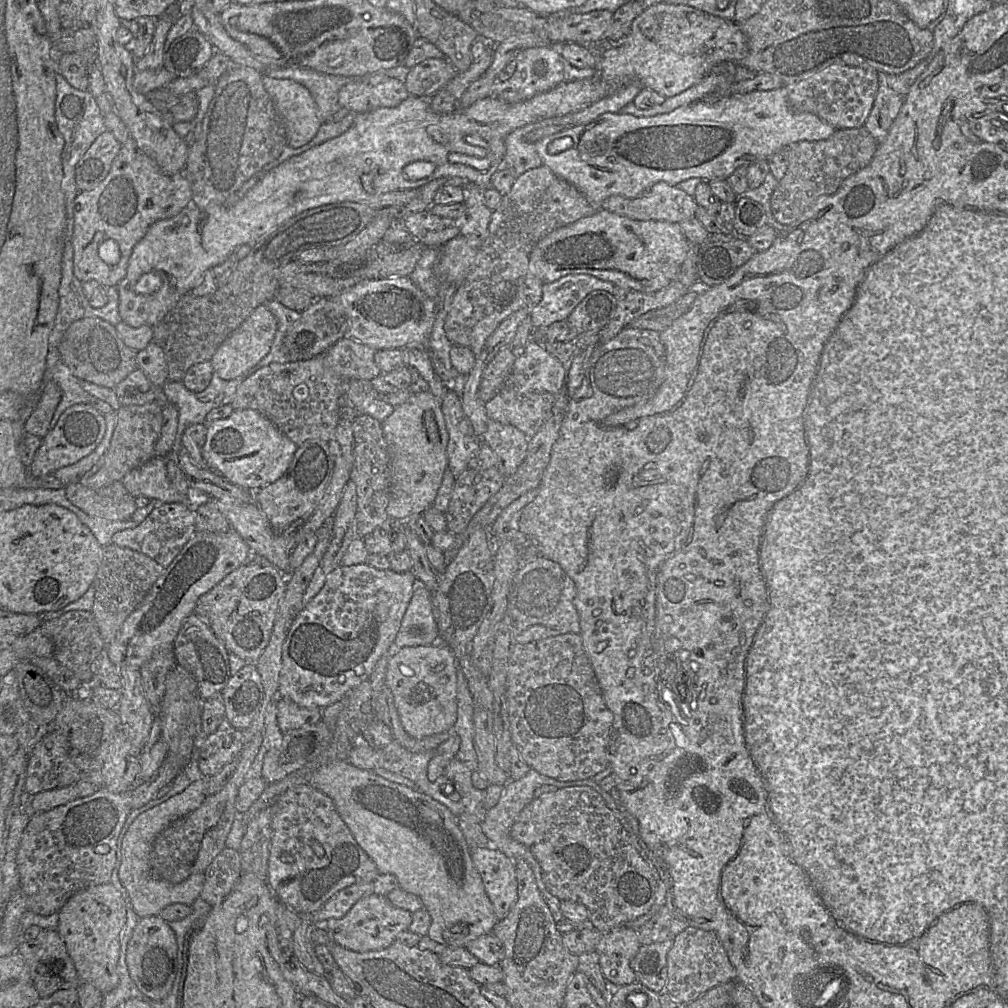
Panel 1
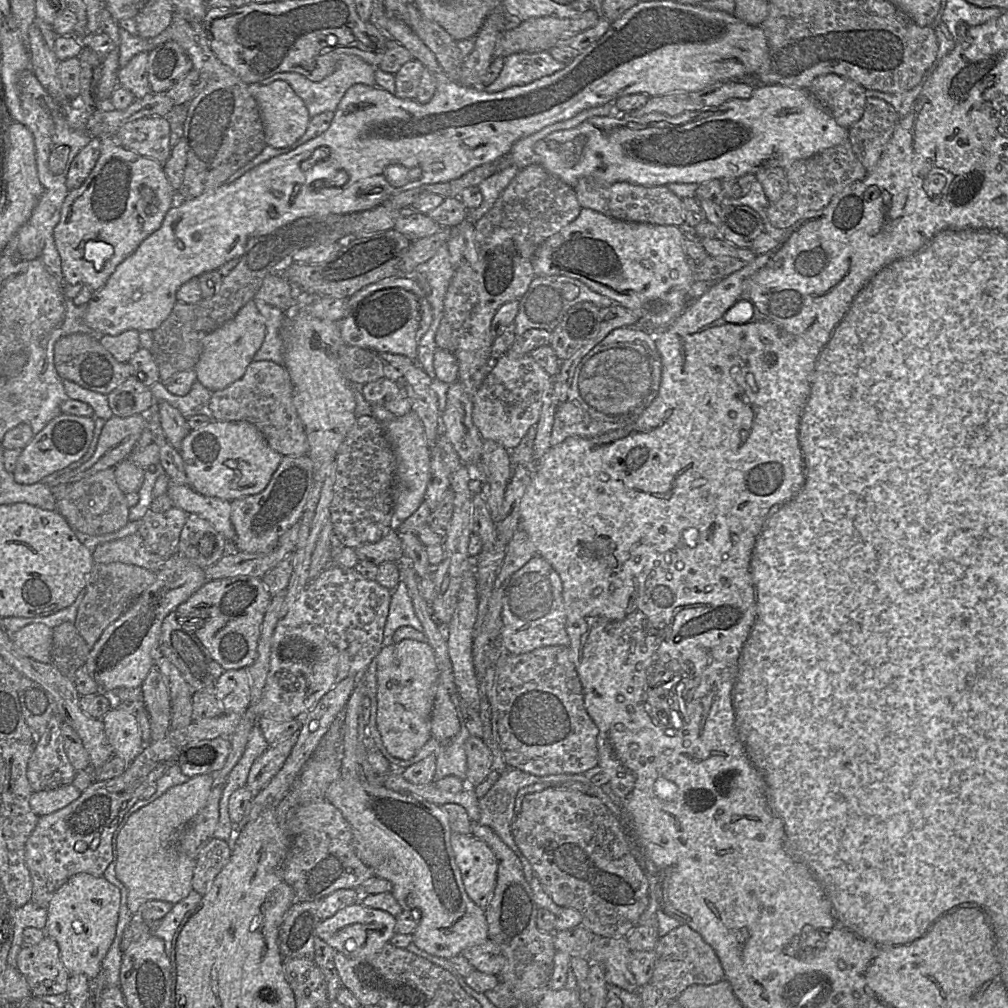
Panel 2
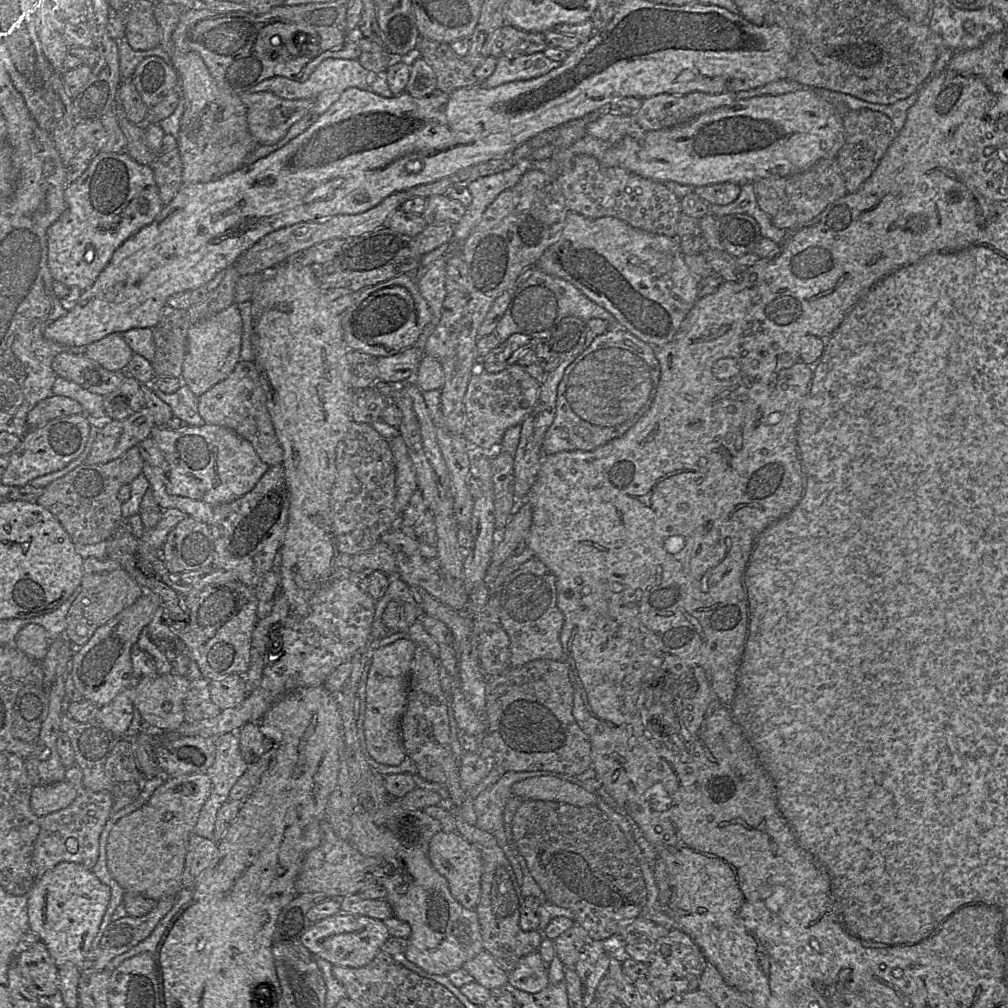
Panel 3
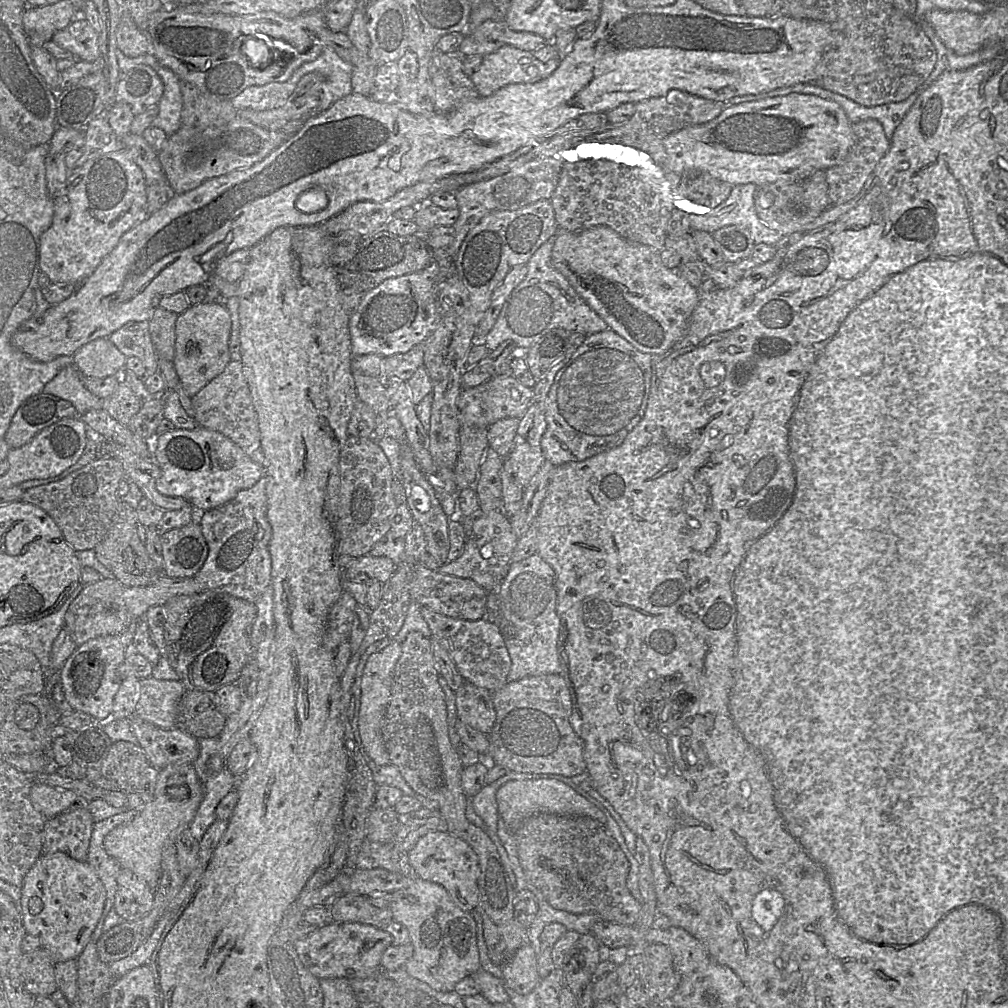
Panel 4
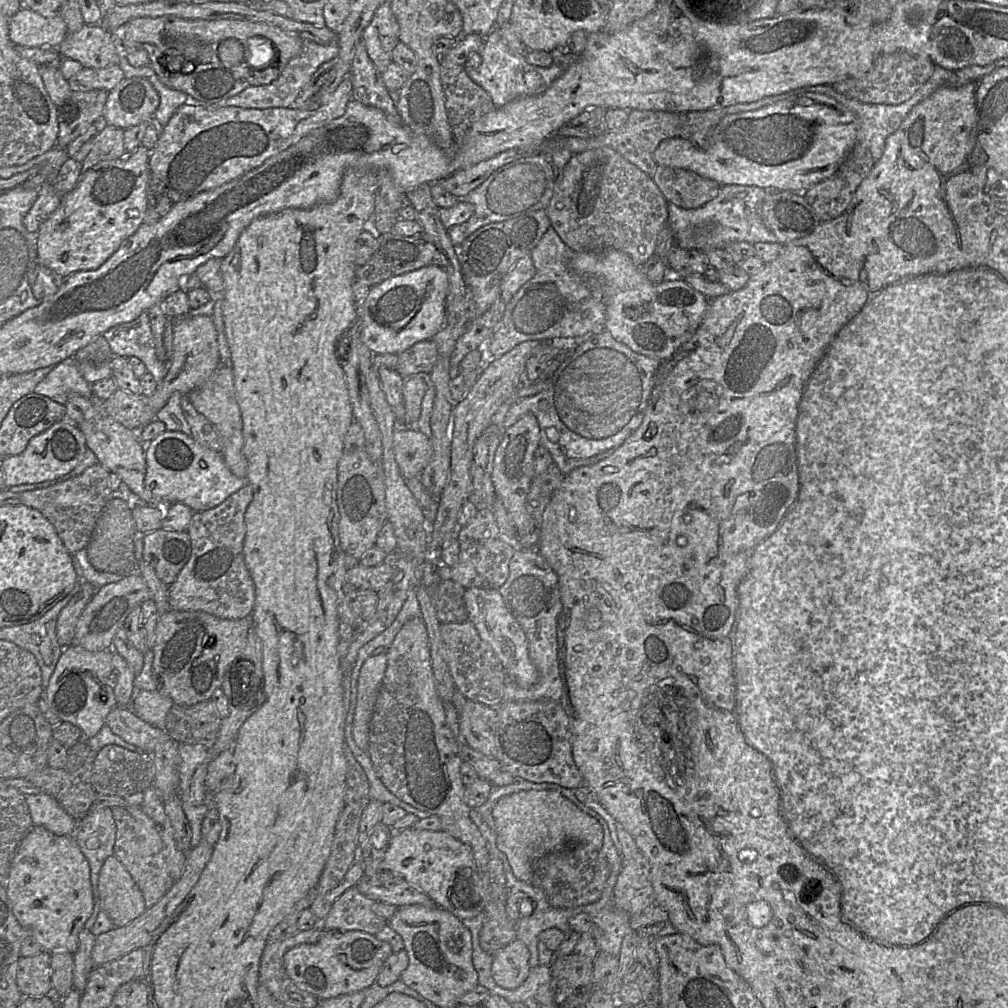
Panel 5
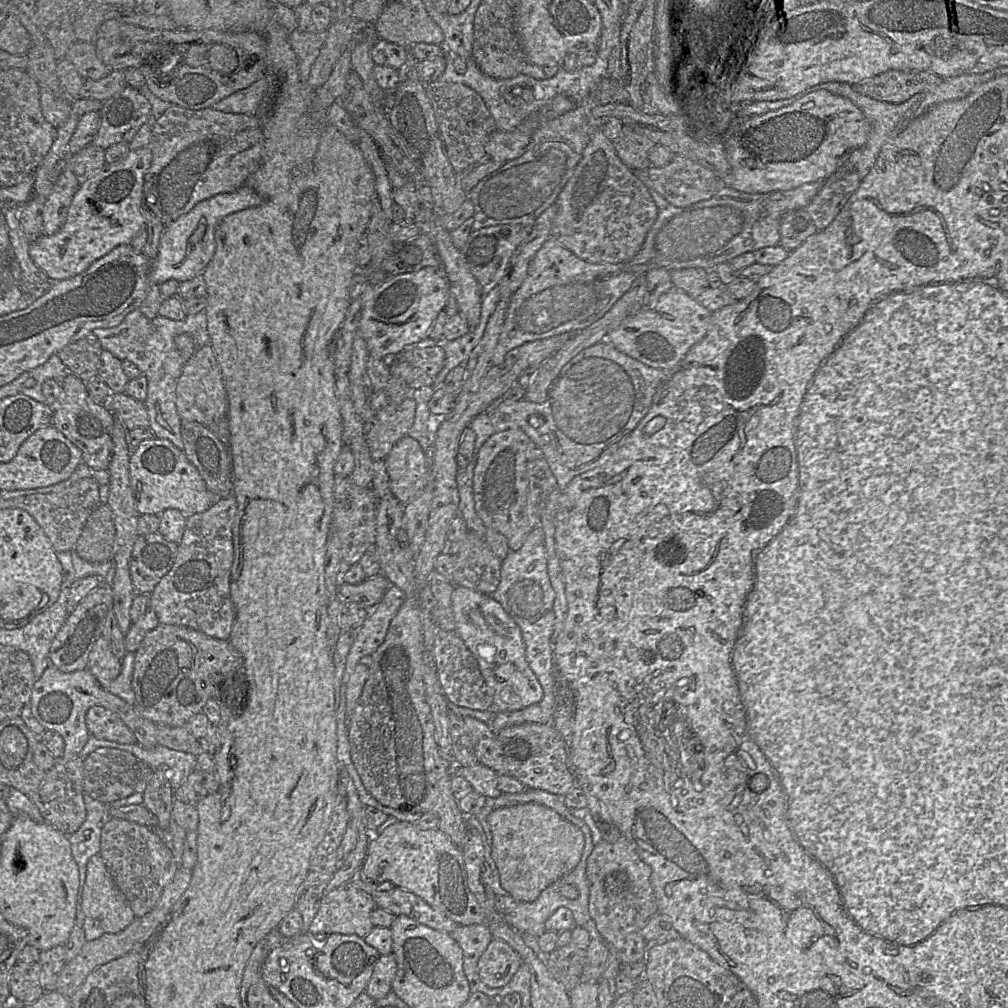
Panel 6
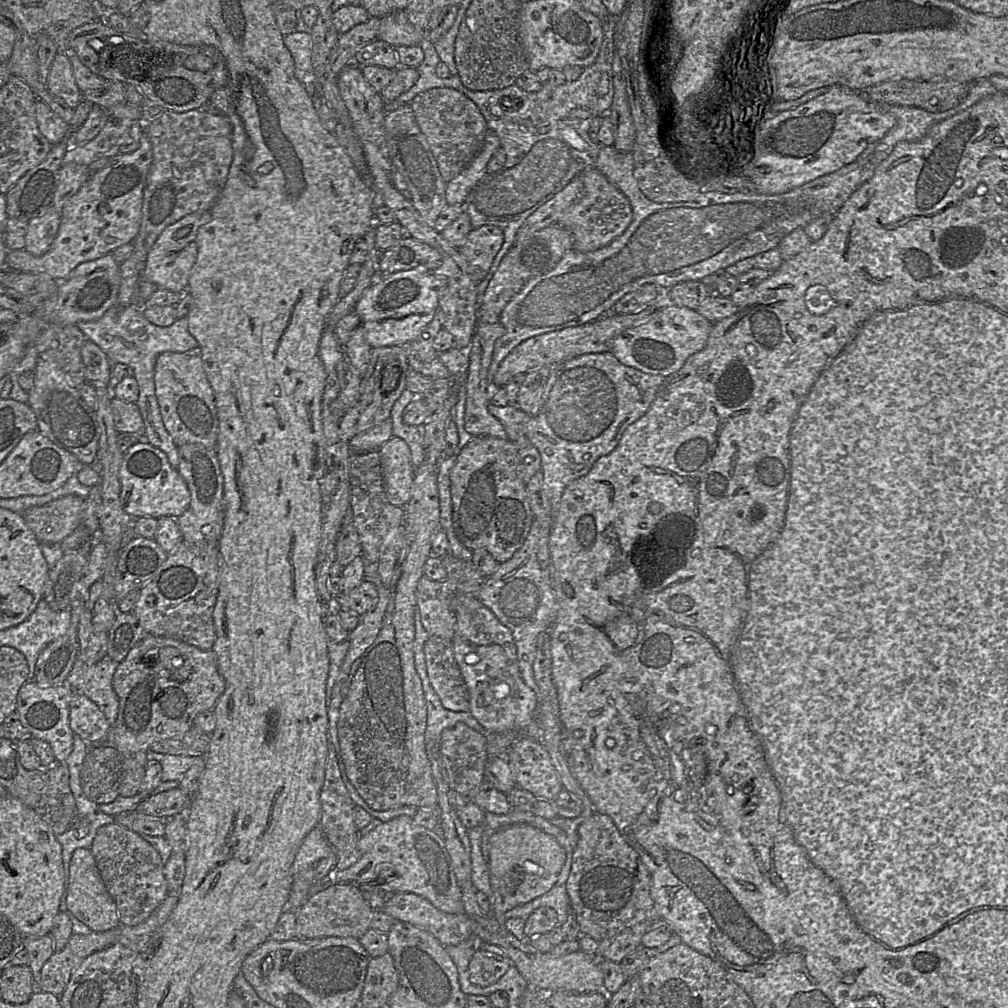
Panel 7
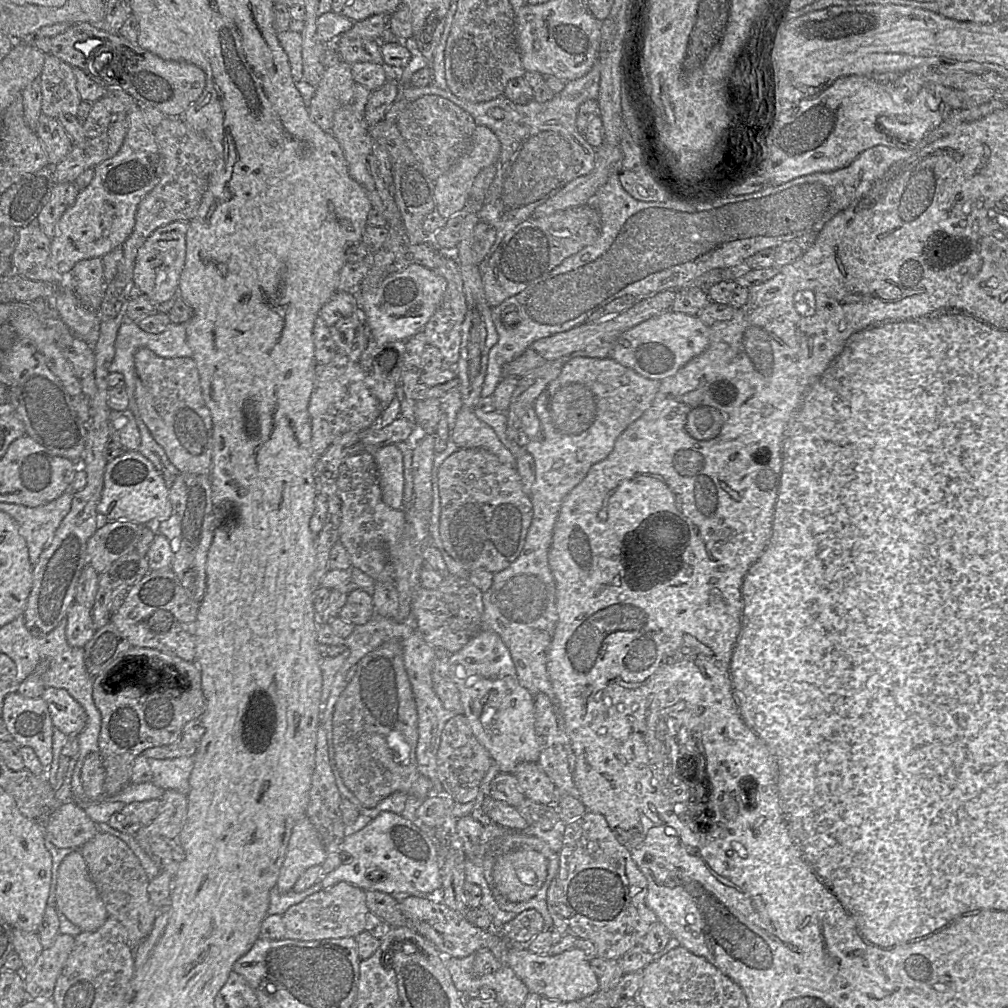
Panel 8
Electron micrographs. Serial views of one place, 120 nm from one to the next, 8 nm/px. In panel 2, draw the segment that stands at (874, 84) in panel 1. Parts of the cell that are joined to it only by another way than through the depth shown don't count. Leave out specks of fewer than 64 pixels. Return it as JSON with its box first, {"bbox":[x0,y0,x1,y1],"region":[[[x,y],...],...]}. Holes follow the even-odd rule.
{"bbox":[804,74,866,130],"region":[[[827,74],[815,78],[804,89],[821,102],[838,125],[848,130],[863,115],[866,89],[852,80]]]}

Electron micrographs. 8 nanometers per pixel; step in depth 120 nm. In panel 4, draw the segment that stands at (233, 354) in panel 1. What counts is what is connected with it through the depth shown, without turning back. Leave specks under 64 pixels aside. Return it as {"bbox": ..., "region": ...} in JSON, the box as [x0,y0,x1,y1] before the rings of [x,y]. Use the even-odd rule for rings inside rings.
{"bbox":[173,302,231,395],"region":[[[202,302],[180,314],[175,324],[175,356],[173,366],[185,394],[196,395],[212,379],[221,374],[231,361],[229,339],[231,317],[223,302]]]}

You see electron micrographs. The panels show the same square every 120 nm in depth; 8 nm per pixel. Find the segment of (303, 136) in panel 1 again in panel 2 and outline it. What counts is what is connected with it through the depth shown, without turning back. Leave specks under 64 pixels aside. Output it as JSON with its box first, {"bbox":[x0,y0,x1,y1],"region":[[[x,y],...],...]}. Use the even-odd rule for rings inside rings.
{"bbox":[248,80,311,147],"region":[[[278,80],[269,85],[253,83],[248,89],[259,107],[267,146],[288,147],[305,133],[311,116],[303,100],[287,82]]]}

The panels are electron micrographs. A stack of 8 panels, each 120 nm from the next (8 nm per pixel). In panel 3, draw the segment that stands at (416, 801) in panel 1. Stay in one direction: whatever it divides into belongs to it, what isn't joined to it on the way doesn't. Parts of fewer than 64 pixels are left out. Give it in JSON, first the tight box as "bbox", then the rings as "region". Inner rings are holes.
{"bbox":[350,799,483,976],"region":[[[391,799],[374,813],[368,813],[357,806],[351,823],[350,841],[353,846],[362,855],[382,858],[393,867],[393,873],[378,879],[377,883],[386,889],[385,899],[393,910],[393,916],[407,922],[411,927],[405,957],[430,974],[447,976],[477,956],[483,950],[478,916],[475,910],[464,908],[452,896],[446,878],[433,867],[428,857],[430,840],[441,830],[440,822],[423,809],[410,809],[400,800]]]}

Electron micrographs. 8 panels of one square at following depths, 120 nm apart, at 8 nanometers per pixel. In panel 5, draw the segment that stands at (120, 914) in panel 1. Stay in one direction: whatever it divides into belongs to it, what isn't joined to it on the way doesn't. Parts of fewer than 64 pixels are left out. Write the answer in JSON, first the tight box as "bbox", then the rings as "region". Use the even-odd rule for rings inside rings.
{"bbox":[6,825,94,955],"region":[[[33,825],[20,842],[11,861],[7,875],[6,893],[12,912],[19,924],[49,953],[65,950],[72,955],[79,944],[78,935],[94,909],[94,895],[90,878],[91,870],[73,836],[58,836],[42,826]]]}

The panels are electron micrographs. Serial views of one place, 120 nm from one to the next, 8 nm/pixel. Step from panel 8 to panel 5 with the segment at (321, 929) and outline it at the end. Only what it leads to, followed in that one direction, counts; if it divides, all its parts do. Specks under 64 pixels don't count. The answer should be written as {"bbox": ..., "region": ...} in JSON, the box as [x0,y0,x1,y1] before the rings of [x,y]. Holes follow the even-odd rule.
{"bbox":[323,886,388,935],"region":[[[355,886],[350,887],[331,905],[323,923],[324,930],[359,930],[375,935],[388,920],[372,911],[374,902],[361,894]]]}

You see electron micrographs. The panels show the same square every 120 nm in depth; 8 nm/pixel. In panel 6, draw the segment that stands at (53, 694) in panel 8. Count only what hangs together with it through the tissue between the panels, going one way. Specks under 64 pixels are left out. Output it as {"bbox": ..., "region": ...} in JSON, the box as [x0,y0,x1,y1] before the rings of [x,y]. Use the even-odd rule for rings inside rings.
{"bbox":[86,707,137,744],"region":[[[91,707],[86,714],[86,724],[91,736],[125,744],[137,742],[121,718],[105,707]]]}

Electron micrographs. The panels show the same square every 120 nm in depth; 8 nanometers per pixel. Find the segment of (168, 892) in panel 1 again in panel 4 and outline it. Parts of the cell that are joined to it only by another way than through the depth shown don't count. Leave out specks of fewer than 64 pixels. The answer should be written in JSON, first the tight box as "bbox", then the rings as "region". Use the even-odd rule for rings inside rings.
{"bbox":[104,764,203,890],"region":[[[192,764],[169,765],[159,770],[154,797],[144,804],[136,815],[128,822],[113,828],[104,839],[104,849],[114,858],[121,868],[131,870],[137,877],[145,881],[155,890],[158,886],[162,869],[162,849],[167,840],[175,840],[193,820],[203,798],[203,785]]]}

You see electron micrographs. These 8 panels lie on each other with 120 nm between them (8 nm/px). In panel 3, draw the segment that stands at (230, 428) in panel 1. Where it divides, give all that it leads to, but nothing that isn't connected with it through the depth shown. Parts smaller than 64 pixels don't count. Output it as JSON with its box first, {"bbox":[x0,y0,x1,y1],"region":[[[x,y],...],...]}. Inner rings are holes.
{"bbox":[150,424,270,506],"region":[[[203,424],[178,430],[156,426],[150,438],[169,464],[169,493],[212,506],[232,502],[250,492],[270,467],[248,440],[218,425]]]}

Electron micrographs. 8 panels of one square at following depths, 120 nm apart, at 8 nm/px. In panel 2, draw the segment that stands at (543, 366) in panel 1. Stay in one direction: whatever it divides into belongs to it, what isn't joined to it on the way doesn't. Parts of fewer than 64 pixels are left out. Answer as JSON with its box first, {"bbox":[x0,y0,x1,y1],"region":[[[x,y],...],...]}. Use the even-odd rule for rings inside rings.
{"bbox":[473,355,553,450],"region":[[[531,355],[497,359],[473,396],[473,423],[483,440],[492,440],[507,450],[519,446],[529,429],[540,419],[544,397],[551,392],[553,377]]]}

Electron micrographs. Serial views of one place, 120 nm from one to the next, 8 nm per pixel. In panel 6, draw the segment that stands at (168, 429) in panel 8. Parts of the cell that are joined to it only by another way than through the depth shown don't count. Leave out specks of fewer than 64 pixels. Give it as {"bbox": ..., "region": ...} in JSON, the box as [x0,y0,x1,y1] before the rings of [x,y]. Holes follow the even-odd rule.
{"bbox":[175,343,228,432],"region":[[[209,343],[186,360],[177,379],[175,394],[177,413],[182,421],[198,422],[216,432],[215,425],[227,414],[228,400],[221,368]]]}

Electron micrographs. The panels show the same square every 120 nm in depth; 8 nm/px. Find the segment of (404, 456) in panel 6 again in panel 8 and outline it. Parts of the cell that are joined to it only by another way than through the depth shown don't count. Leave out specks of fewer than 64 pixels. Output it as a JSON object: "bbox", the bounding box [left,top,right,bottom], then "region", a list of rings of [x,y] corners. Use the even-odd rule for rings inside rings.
{"bbox":[374,444,403,509],"region":[[[387,444],[374,452],[383,501],[392,509],[403,509],[403,454],[396,444]]]}

